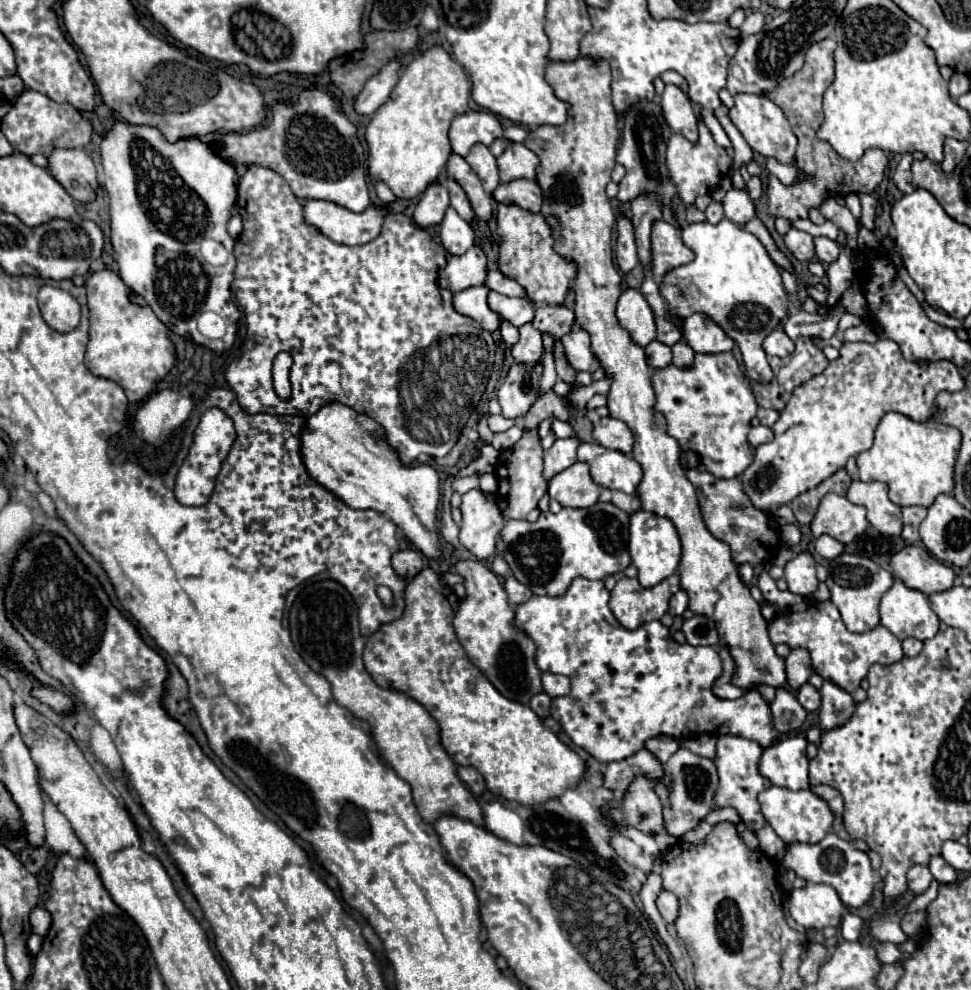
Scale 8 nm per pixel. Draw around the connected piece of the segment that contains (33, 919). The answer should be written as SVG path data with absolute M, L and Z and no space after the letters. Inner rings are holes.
M34 907L30 913L30 923L32 923L32 931L36 935L46 935L46 931L50 929L50 923L52 923L52 915L44 907Z

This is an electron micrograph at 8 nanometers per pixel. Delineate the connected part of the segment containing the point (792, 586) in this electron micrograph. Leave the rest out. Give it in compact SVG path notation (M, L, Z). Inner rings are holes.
M798 553L792 561L786 563L784 567L784 579L788 583L788 591L796 595L810 595L818 587L818 577L816 577L816 565L810 553Z

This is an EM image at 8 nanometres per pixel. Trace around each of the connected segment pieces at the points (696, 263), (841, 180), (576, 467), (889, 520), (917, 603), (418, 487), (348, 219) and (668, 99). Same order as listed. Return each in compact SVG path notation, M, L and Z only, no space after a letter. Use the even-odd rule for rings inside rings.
M722 219L716 225L692 223L686 229L682 229L682 241L686 243L686 247L690 247L696 253L696 259L688 265L682 265L682 267L668 271L662 279L662 297L666 299L670 313L680 319L684 319L686 315L692 315L696 311L712 317L726 331L726 335L730 335L738 343L738 347L742 351L746 375L758 383L772 383L774 373L768 365L766 353L762 349L762 341L770 331L774 331L774 325L780 325L782 319L786 317L788 295L784 291L780 271L778 271L776 263L770 259L766 247L758 241L758 237L744 231L742 227L732 223L730 219Z
M824 39L822 43L814 43L806 55L806 63L794 79L786 79L778 91L768 93L766 97L774 101L789 119L794 135L798 137L798 151L796 151L796 165L810 175L810 179L804 179L792 187L786 187L778 183L776 177L768 179L768 209L774 217L786 217L788 221L796 221L800 217L808 215L808 209L820 207L820 203L828 197L836 195L848 195L848 193L872 193L886 171L888 157L882 149L870 149L862 159L858 161L848 161L840 157L830 143L822 141L818 137L818 129L824 123L823 94L826 87L835 78L834 49L836 43L832 39Z
M576 461L568 469L550 479L548 493L562 507L592 507L600 497L602 487L590 477L590 465Z
M854 479L846 497L852 503L864 505L868 509L870 525L882 535L894 537L902 533L902 513L900 507L888 499L886 483Z
M896 579L894 585L884 593L884 597L880 601L880 623L886 629L890 629L900 641L906 639L906 637L916 637L920 641L926 641L926 639L932 639L938 633L940 619L930 609L928 597L922 591L910 589L900 579Z
M330 403L308 417L306 435L305 429L302 433L301 451L310 475L324 487L330 487L330 491L346 505L386 515L428 559L444 561L436 523L440 501L438 473L430 465L404 465L398 451L388 443L384 427L374 419L342 403Z
M306 201L304 219L318 227L326 237L336 243L362 245L380 235L384 217L392 209L388 205L370 205L362 213L354 213L330 201Z
M666 85L660 103L662 103L664 119L670 123L672 131L684 135L688 141L696 141L698 139L698 129L696 129L698 119L694 115L692 101L688 99L688 95L676 85Z

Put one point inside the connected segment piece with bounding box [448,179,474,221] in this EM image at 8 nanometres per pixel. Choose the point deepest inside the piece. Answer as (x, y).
(458, 200)

